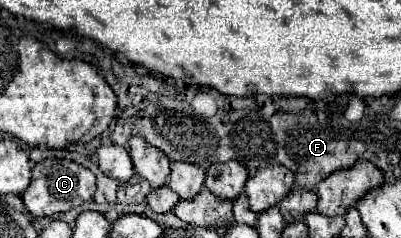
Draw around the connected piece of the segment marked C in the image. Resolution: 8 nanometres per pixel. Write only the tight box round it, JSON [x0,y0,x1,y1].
[21,157,95,217]

